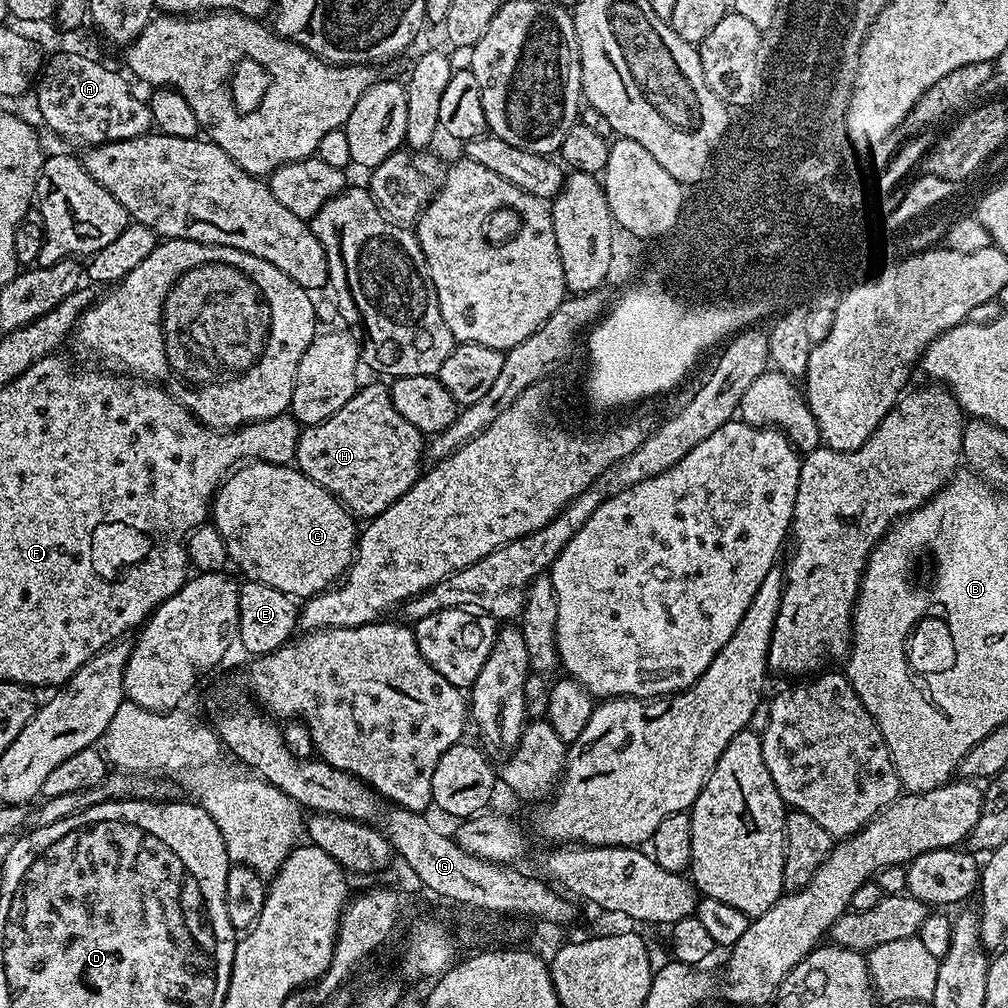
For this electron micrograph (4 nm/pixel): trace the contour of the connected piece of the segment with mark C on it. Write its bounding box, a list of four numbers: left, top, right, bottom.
[210,462,358,598]

